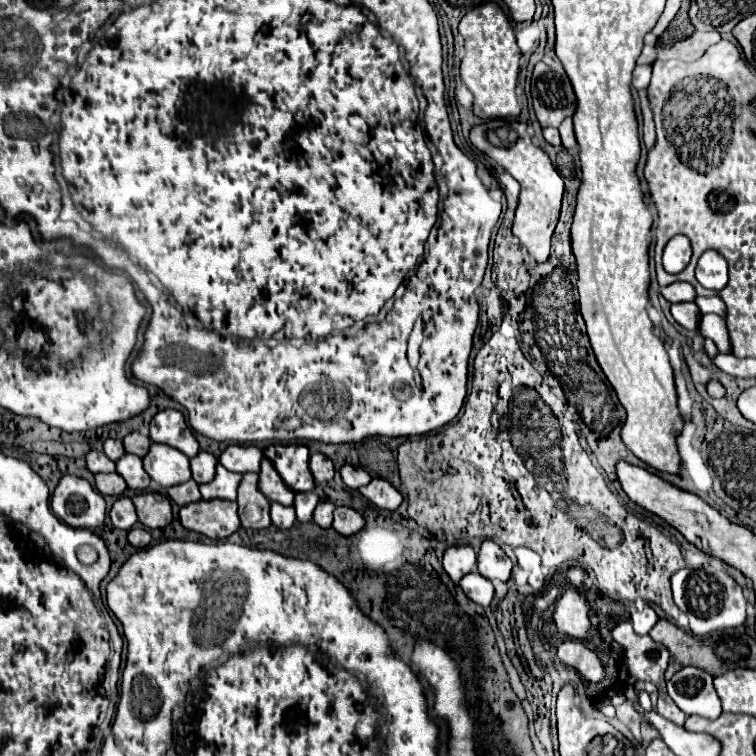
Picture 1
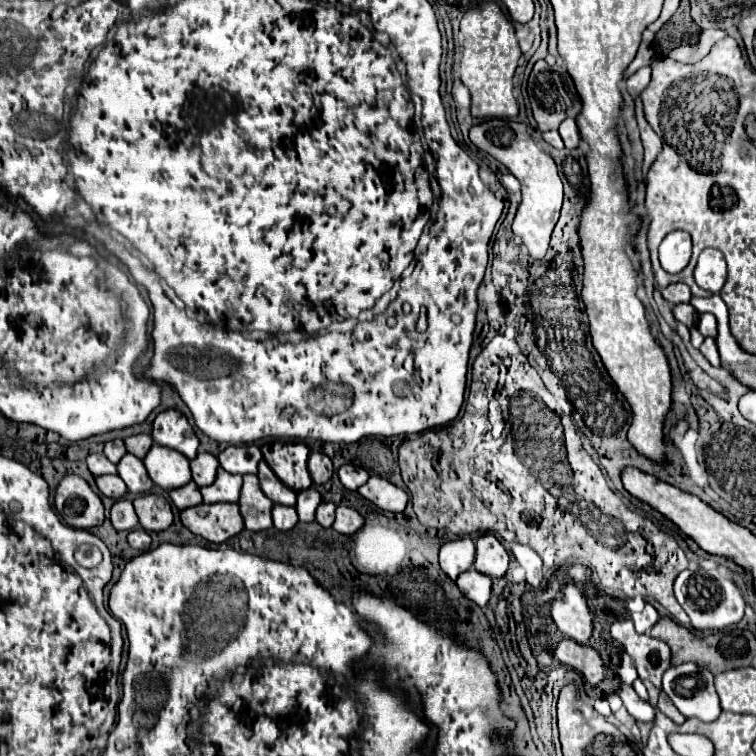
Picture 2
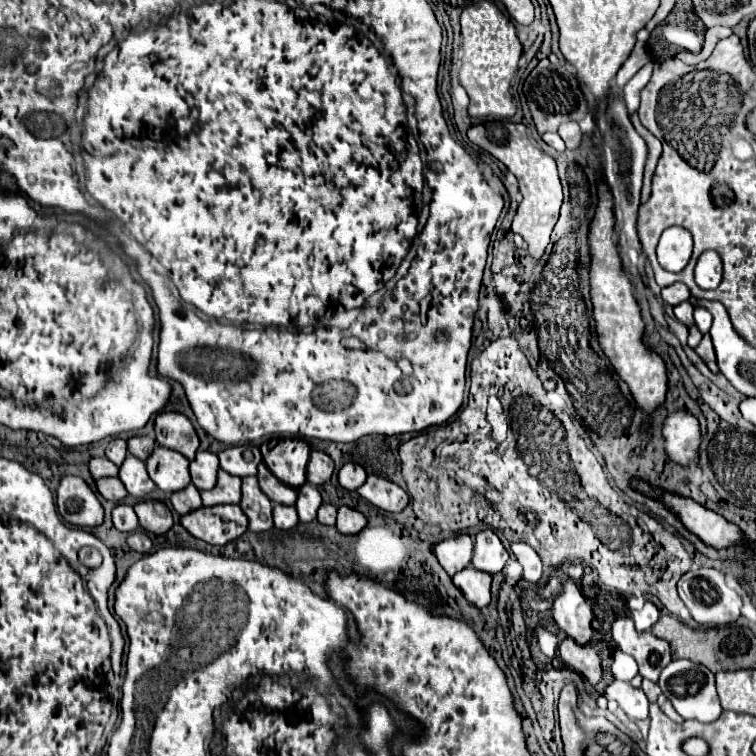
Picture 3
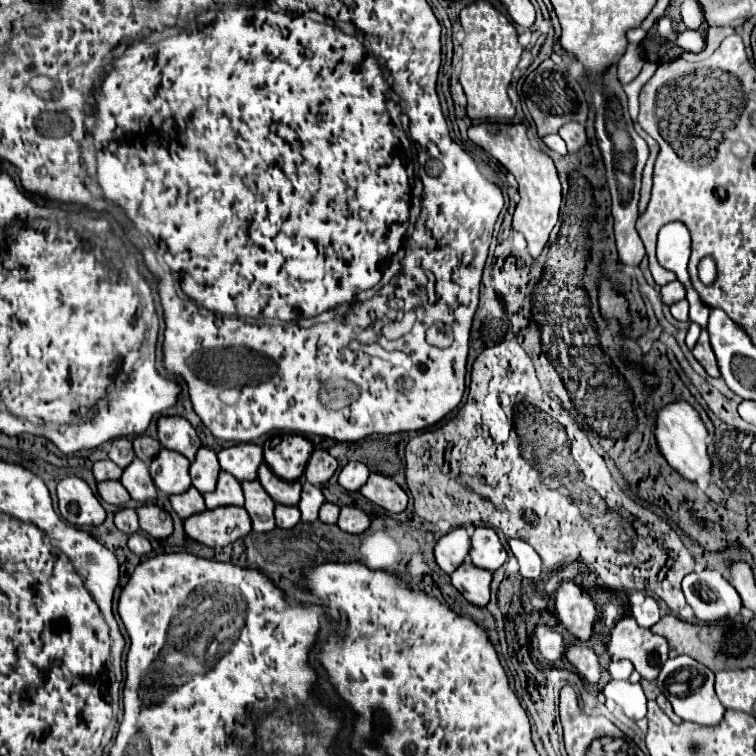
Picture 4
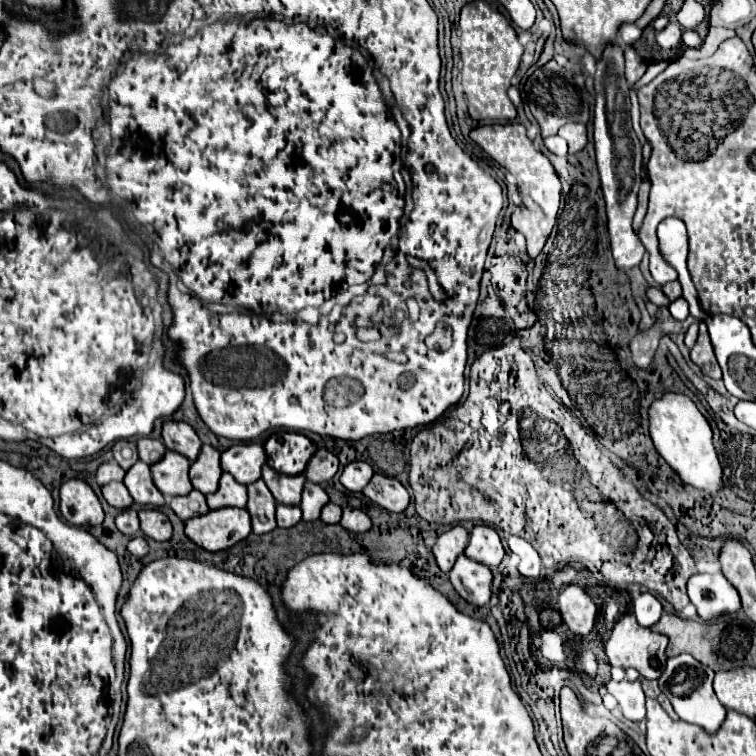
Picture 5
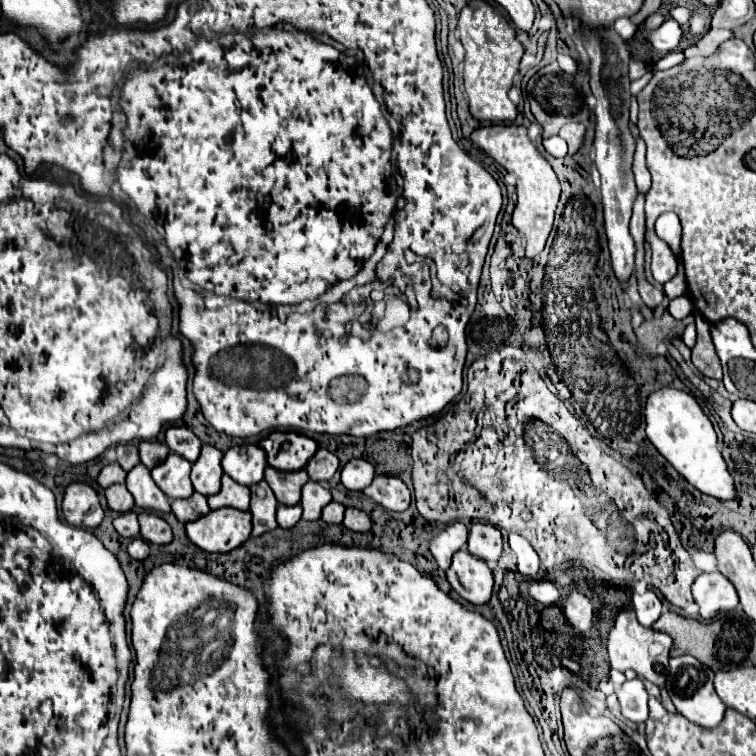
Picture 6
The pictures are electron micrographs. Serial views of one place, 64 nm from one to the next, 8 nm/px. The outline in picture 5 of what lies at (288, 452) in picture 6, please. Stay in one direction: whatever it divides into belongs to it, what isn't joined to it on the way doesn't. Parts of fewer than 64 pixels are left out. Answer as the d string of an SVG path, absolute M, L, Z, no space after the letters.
M276 432L264 442L264 450L268 466L286 476L298 476L316 452L316 444L298 432Z

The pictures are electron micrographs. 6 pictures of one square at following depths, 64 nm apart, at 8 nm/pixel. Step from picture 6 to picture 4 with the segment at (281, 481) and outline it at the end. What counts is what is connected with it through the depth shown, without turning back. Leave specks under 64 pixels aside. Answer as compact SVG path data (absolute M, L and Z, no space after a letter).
M260 464L258 480L274 502L286 504L286 506L296 506L298 504L300 490L302 490L300 482L282 482L282 478L274 476L274 472L266 464Z

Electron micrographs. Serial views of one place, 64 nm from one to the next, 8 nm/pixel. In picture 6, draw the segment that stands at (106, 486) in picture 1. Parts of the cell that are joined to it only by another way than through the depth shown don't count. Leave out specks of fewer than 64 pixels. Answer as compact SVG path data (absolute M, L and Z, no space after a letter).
M112 484L110 488L104 490L104 494L108 500L108 506L116 512L128 512L134 508L134 500L124 484Z

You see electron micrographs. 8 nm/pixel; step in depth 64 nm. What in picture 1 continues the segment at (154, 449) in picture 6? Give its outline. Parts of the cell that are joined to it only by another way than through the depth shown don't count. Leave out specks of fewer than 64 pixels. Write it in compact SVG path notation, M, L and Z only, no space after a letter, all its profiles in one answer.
M132 432L132 434L128 434L124 438L124 448L126 448L126 452L144 458L146 452L148 452L148 448L150 448L150 442L152 440L148 436L142 436L140 432Z

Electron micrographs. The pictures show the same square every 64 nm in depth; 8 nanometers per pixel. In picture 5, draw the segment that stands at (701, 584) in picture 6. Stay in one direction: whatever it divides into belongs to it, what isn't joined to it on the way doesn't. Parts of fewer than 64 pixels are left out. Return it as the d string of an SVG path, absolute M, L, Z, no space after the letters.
M694 574L688 584L688 598L696 606L702 620L712 620L722 614L740 610L740 596L734 586L718 574Z

